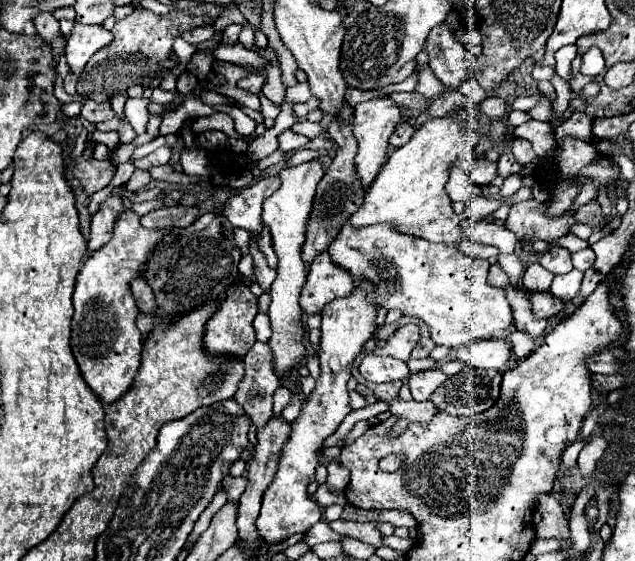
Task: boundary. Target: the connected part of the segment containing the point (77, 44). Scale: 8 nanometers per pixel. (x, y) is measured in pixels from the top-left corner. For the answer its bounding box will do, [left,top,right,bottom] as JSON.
[66,22,112,74]

